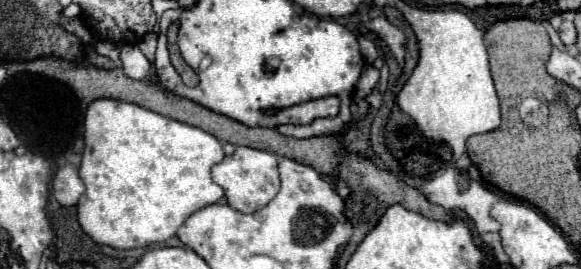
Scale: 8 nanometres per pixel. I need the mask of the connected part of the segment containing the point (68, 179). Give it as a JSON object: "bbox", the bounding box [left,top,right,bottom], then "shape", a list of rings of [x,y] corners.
{"bbox":[52,163,84,207],"shape":[[[66,163],[64,167],[60,167],[54,175],[52,181],[52,193],[58,199],[60,205],[70,207],[76,205],[80,195],[84,193],[84,181],[78,175],[78,167],[74,167],[72,163]]]}

